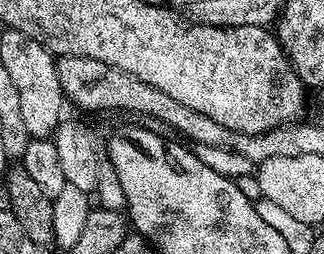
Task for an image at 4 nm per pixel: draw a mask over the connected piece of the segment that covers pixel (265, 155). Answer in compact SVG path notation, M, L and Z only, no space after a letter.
M62 55L57 59L59 85L63 89L66 100L70 104L82 107L85 111L138 111L141 115L150 115L169 127L174 127L181 135L190 139L190 144L197 143L201 147L231 147L243 153L243 157L254 161L269 159L269 151L277 151L277 147L293 147L297 139L293 135L244 135L238 131L219 125L219 121L211 121L211 117L203 117L203 113L195 113L195 109L187 109L187 105L179 105L167 93L155 89L139 77L131 77L131 73L123 73L123 69L115 69L115 65L103 65L103 61L95 61L91 57L78 55Z

